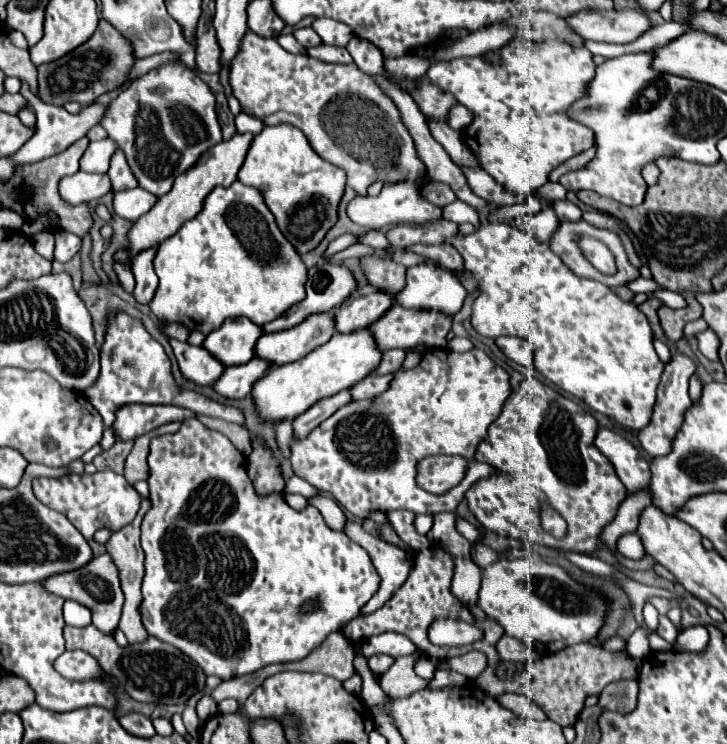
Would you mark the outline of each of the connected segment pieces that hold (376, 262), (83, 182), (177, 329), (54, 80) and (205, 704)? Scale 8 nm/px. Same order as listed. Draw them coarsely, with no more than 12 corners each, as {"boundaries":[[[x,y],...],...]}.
{"boundaries":[[[364,256],[368,282],[392,294],[404,288],[406,268]],[[80,170],[60,180],[70,204],[102,198],[112,190],[106,174]],[[182,324],[162,328],[166,336],[186,342],[190,332]],[[102,18],[92,38],[38,68],[40,98],[88,106],[124,86],[130,40]],[[210,694],[196,706],[196,714],[202,722],[216,714],[216,704],[212,704]]]}

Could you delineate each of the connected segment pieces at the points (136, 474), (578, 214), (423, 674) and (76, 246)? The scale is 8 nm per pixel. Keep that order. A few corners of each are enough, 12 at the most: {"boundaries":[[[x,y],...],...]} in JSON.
{"boundaries":[[[152,430],[134,440],[126,458],[124,478],[134,484],[148,478],[148,444]],[[566,198],[552,204],[560,222],[576,222],[582,210]],[[420,658],[414,665],[415,673],[423,679],[433,676],[436,661]],[[57,230],[54,260],[65,263],[80,250],[81,239]]]}

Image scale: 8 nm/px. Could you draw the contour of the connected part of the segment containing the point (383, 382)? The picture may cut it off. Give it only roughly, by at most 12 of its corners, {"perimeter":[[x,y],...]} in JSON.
{"perimeter":[[392,374],[360,380],[352,400],[372,400],[390,386]]}

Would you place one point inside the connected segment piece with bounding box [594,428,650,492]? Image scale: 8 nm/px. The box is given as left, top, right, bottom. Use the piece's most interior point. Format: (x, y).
(634, 471)

